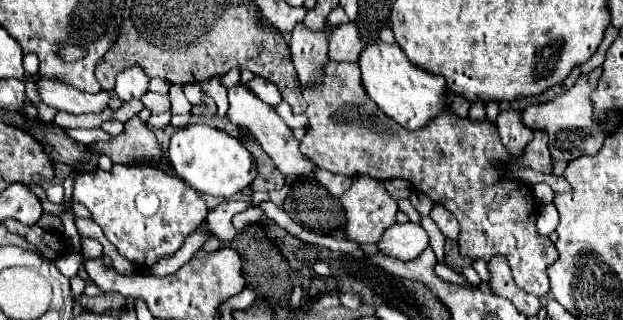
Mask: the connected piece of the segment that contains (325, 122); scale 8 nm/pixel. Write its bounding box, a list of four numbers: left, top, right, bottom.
[299,61,559,301]

